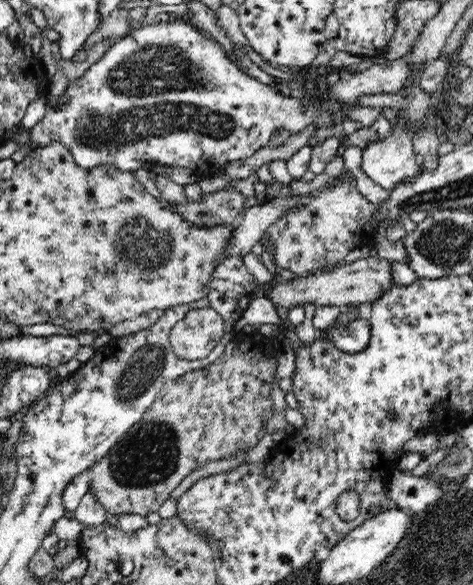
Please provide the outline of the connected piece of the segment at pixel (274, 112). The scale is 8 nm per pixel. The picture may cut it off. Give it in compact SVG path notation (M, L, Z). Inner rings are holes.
M181 20L167 23L160 21L157 24L140 28L140 30L136 30L136 32L130 34L130 36L126 35L118 39L96 64L90 66L90 68L86 70L82 77L68 85L64 95L62 95L59 100L59 104L48 108L44 118L42 118L36 126L29 129L28 146L33 150L34 148L45 147L50 143L58 142L64 145L66 149L71 150L74 161L84 170L110 166L122 171L135 172L139 169L149 168L152 163L156 163L173 169L179 166L182 168L189 167L191 171L202 168L202 172L208 174L208 172L216 172L216 168L223 168L223 166L226 166L226 164L232 162L232 160L244 160L244 158L252 156L258 148L262 148L266 142L270 141L270 136L272 136L272 132L274 132L276 128L288 130L292 135L296 134L296 132L300 132L302 128L306 128L306 126L312 124L312 122L315 126L324 128L332 125L332 118L342 115L345 112L345 108L348 107L337 105L328 108L326 112L319 112L319 108L315 108L315 104L312 103L312 98L311 105L307 106L309 102L304 100L304 98L298 99L281 96L278 91L279 83L274 87L266 87L264 84L256 82L254 78L247 76L247 74L243 74L243 72L227 58L223 47L220 46L218 42L206 36L202 36L199 31L198 29L192 28L191 24L182 22Z

